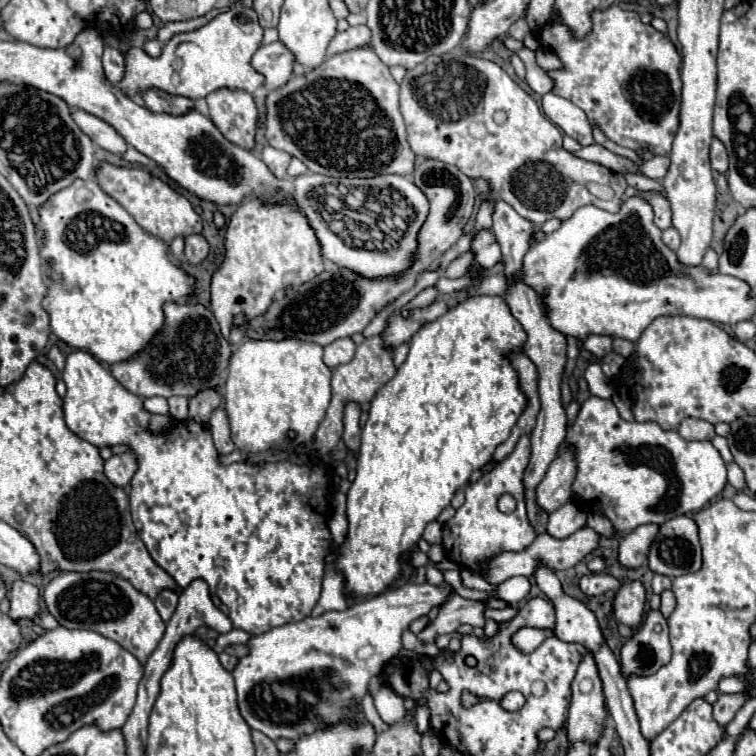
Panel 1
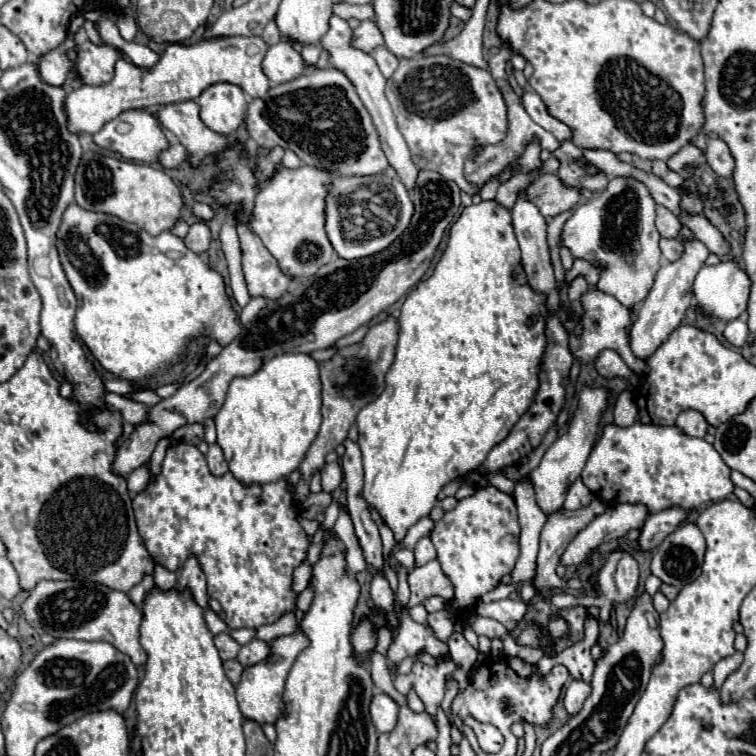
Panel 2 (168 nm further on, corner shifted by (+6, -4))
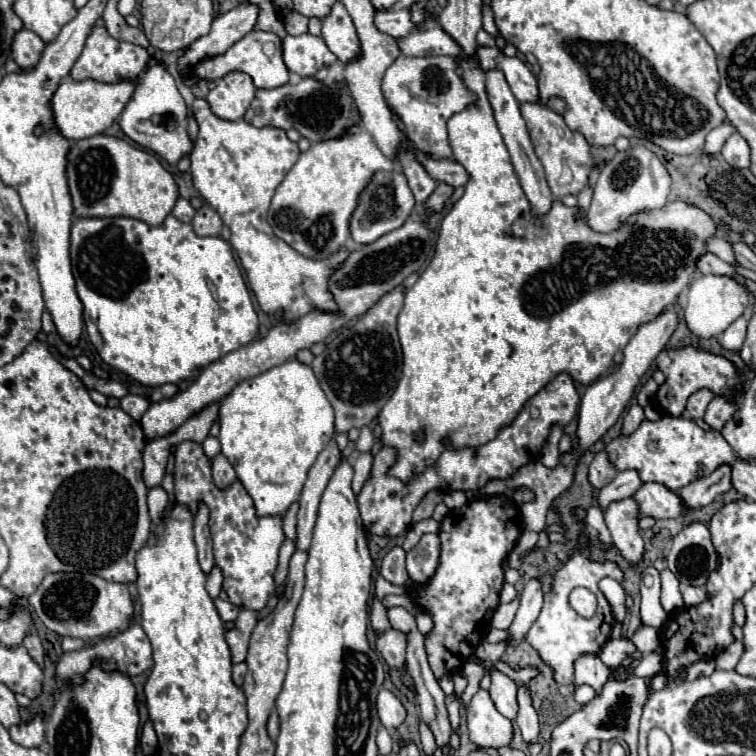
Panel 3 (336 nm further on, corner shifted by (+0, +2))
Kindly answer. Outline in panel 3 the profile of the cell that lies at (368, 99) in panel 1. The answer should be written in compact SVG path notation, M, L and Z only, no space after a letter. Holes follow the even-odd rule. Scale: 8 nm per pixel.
M303 78L299 84L283 84L273 90L257 90L255 100L251 102L243 118L257 128L295 128L311 144L325 142L329 138L341 138L351 126L361 124L361 114L357 114L357 108L353 106L349 86L345 86L343 80L325 84L315 78Z

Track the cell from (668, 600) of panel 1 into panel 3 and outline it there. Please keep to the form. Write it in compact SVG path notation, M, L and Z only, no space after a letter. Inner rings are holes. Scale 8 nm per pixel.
M663 570L661 572L661 606L667 610L667 612L677 612L681 610L685 604L683 604L683 598L681 598L681 592L679 592L679 580L673 576L671 570Z

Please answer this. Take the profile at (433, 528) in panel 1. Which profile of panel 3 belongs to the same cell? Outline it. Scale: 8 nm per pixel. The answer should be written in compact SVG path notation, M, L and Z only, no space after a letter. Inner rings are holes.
M423 534L419 544L407 552L407 572L415 582L429 582L433 578L433 570L437 570L437 554L439 554L439 536Z

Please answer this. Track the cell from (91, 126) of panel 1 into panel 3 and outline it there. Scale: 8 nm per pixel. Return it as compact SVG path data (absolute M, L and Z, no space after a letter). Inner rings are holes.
M149 58L145 74L139 78L139 86L119 118L119 126L125 136L165 158L169 164L179 162L181 156L191 152L193 142L187 136L187 104L177 90L175 78L167 72L167 66L161 60Z

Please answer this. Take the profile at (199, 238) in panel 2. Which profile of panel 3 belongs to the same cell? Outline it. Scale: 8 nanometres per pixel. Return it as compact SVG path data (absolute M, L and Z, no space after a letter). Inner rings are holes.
M203 206L203 208L197 210L191 226L193 226L197 236L219 236L223 222L221 222L219 214L213 208Z

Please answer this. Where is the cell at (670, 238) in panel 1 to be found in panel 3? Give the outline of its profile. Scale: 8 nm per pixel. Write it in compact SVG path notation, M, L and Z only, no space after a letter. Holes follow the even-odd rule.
M705 252L705 254L697 260L697 272L699 272L699 274L727 274L727 276L737 278L741 284L745 282L745 278L737 276L727 262L723 262L721 258L717 258L717 256L711 254L711 252Z

